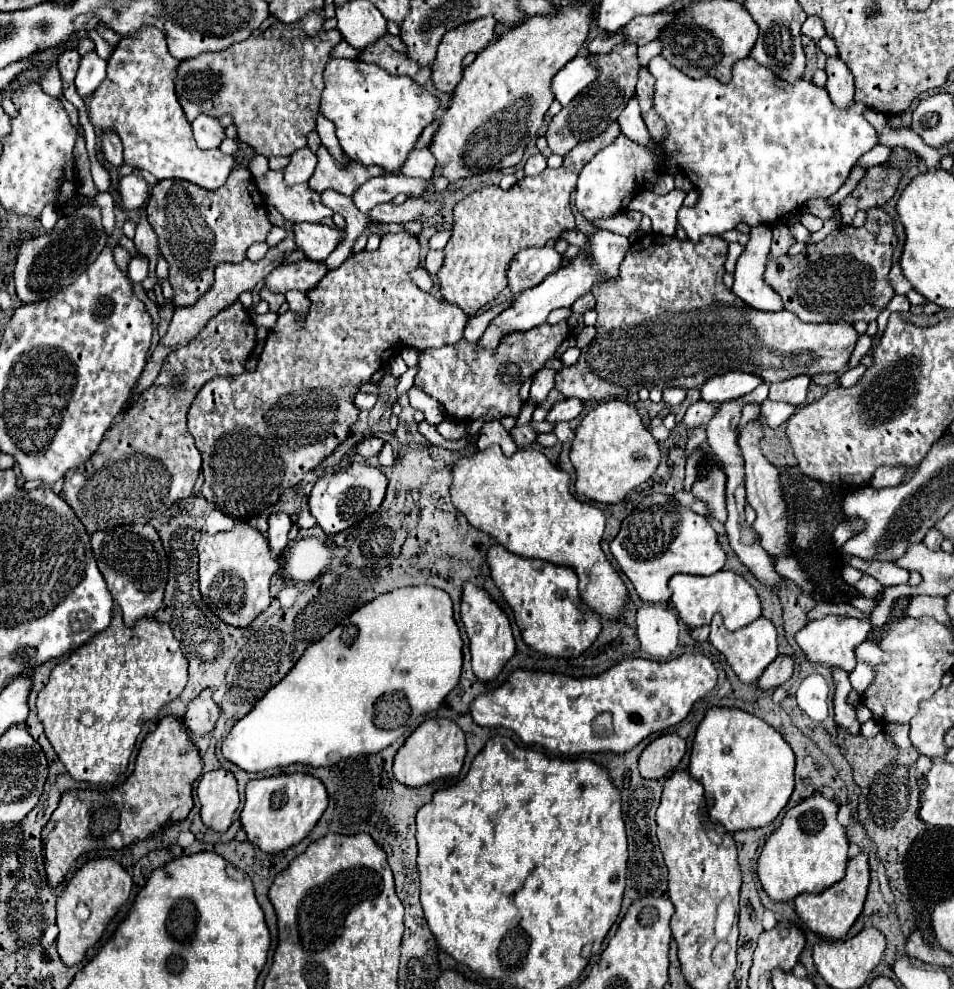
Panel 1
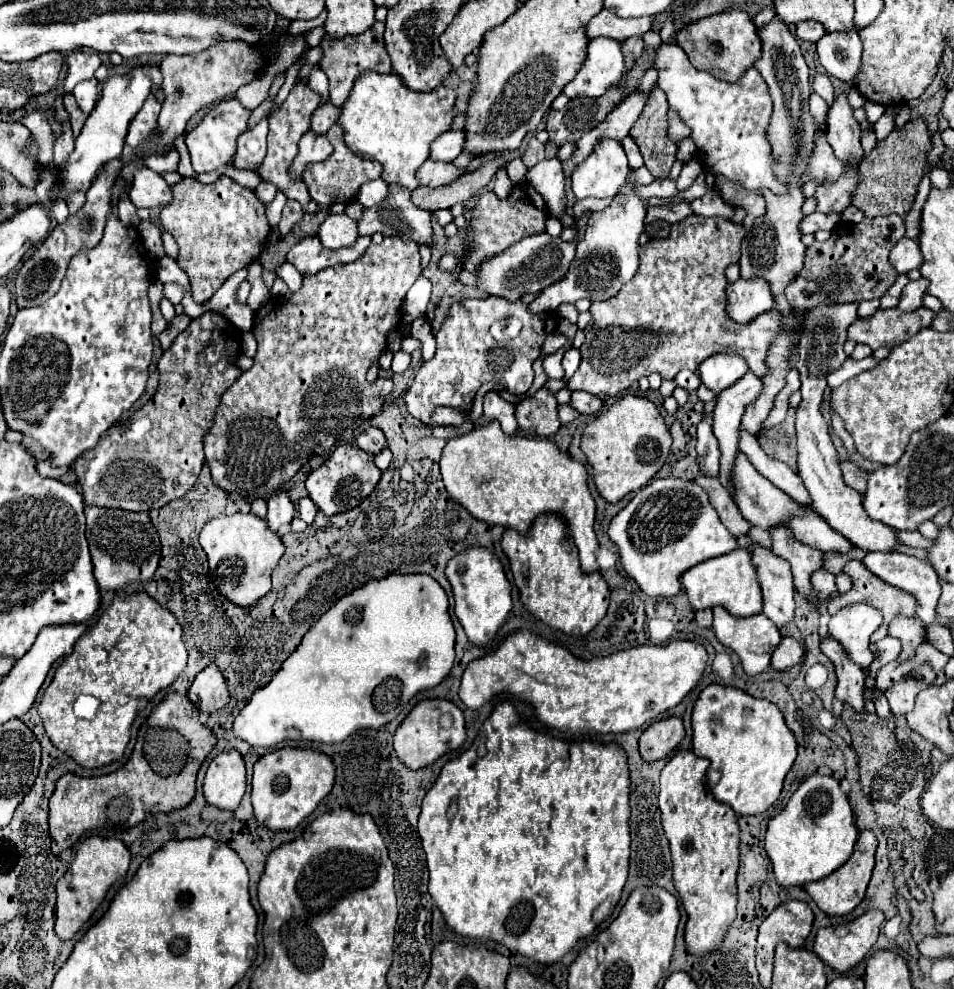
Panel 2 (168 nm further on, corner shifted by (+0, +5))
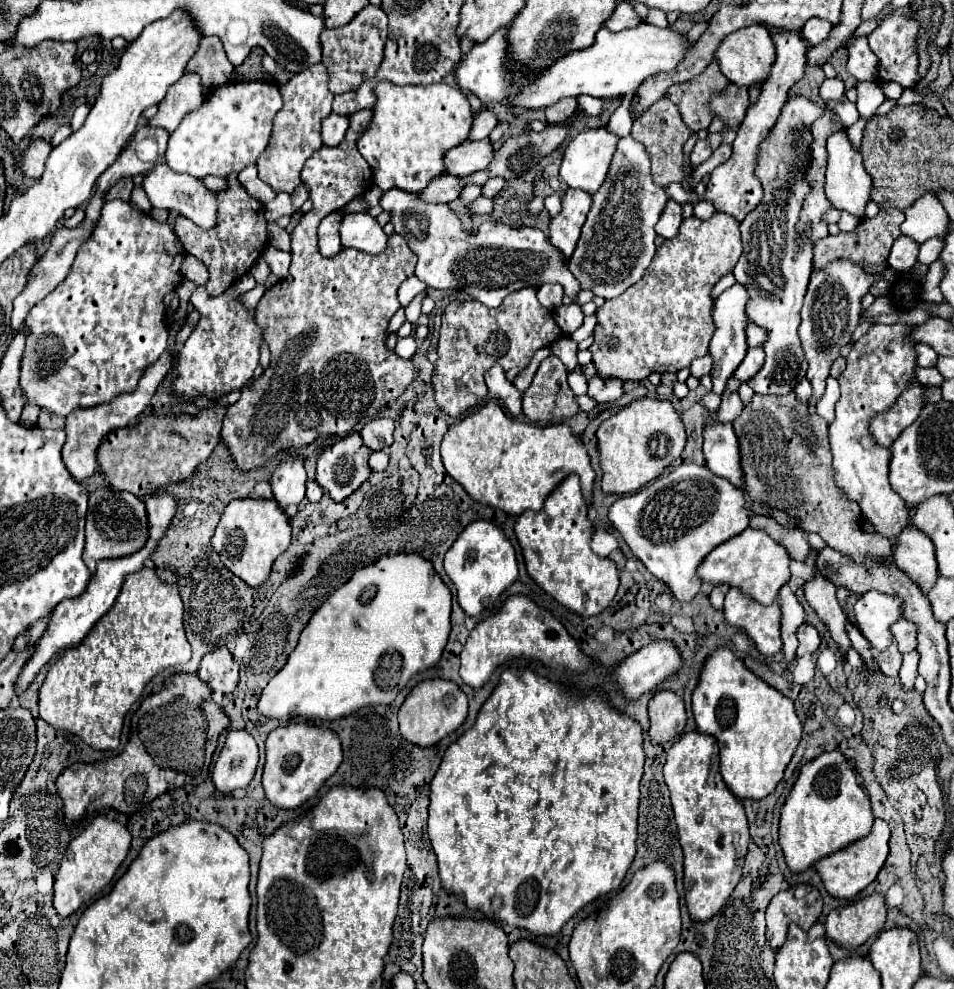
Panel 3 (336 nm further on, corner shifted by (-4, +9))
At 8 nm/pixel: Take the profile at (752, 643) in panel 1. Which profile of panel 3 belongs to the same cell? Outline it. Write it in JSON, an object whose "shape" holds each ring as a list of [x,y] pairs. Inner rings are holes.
{"shape":[[[729,589],[723,611],[727,623],[745,631],[763,655],[775,655],[781,649],[781,609],[777,603],[765,607],[749,595]]]}

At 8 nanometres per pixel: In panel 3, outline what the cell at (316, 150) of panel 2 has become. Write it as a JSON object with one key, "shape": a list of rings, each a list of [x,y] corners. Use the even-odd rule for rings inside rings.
{"shape":[[[331,113],[331,115],[323,121],[321,135],[323,135],[323,143],[325,143],[325,145],[335,147],[337,143],[341,143],[341,139],[345,137],[347,127],[349,127],[347,119],[349,119],[349,117],[345,117],[345,115],[335,115],[335,113]]]}

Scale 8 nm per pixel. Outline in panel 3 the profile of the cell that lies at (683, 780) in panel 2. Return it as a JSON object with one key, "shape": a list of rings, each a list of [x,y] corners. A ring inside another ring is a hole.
{"shape":[[[691,731],[667,751],[665,781],[671,791],[679,843],[685,855],[685,899],[691,919],[711,919],[739,883],[749,827],[743,803],[729,791],[719,773],[719,747],[713,735]]]}

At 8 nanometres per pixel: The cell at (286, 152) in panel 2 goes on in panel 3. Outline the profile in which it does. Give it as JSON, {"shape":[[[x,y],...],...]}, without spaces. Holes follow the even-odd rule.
{"shape":[[[317,63],[315,67],[307,67],[295,77],[291,77],[287,83],[279,85],[279,91],[283,95],[283,107],[275,117],[271,141],[263,155],[259,155],[257,159],[259,179],[269,183],[277,193],[291,193],[301,183],[301,169],[305,161],[323,145],[321,121],[331,115],[333,101],[333,95],[327,87],[327,79],[327,69],[323,67],[323,63]]]}

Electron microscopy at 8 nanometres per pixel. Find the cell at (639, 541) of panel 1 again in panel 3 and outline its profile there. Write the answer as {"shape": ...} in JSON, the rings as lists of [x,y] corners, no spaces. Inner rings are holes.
{"shape":[[[679,465],[677,469],[663,473],[659,479],[645,485],[639,493],[617,499],[609,511],[609,519],[627,541],[633,555],[639,557],[657,579],[667,583],[675,599],[691,601],[703,585],[697,575],[697,567],[703,563],[709,551],[749,527],[749,509],[745,493],[739,487],[733,487],[733,483],[727,479],[711,473],[705,465]]]}

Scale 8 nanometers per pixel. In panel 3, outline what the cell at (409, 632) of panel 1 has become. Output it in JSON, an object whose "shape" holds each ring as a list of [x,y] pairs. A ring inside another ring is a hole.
{"shape":[[[393,555],[393,557],[381,557],[377,563],[371,563],[367,567],[361,567],[359,571],[355,571],[355,575],[343,585],[339,587],[339,591],[335,591],[321,607],[319,611],[311,617],[311,621],[307,623],[307,627],[303,629],[303,635],[299,637],[299,643],[295,647],[295,651],[289,655],[289,661],[285,663],[285,667],[269,681],[269,685],[263,689],[261,697],[259,697],[259,713],[263,713],[265,717],[277,717],[277,719],[291,719],[291,717],[305,717],[305,719],[339,719],[343,715],[351,715],[353,711],[367,707],[367,705],[379,705],[379,703],[391,703],[397,693],[405,687],[405,683],[419,671],[429,669],[433,665],[437,665],[437,661],[441,659],[441,653],[447,645],[449,639],[449,631],[451,631],[451,623],[449,623],[449,615],[451,615],[451,591],[449,587],[441,581],[439,573],[433,569],[433,563],[423,559],[421,555]]]}

